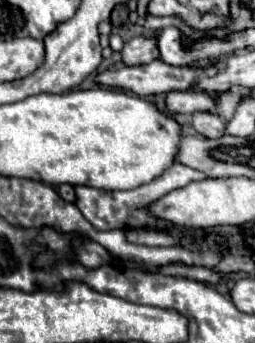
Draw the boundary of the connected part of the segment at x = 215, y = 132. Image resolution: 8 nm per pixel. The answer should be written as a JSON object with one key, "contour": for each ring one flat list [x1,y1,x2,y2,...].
{"contour":[[196,112,192,126,198,134,202,134,204,138,212,138,212,140,224,136,224,130,226,130,224,120,212,112]]}

